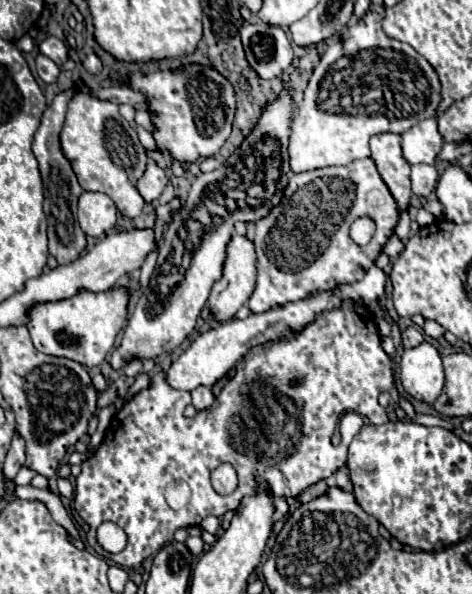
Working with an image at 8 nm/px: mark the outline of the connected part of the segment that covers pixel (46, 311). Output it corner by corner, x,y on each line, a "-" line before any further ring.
112,287
100,293
80,289
70,299
32,305
28,309
26,329
30,331
34,347
38,351
46,355
78,361
84,367
96,367
104,361
108,351
114,347
114,339
124,327
128,301
130,301
128,287

